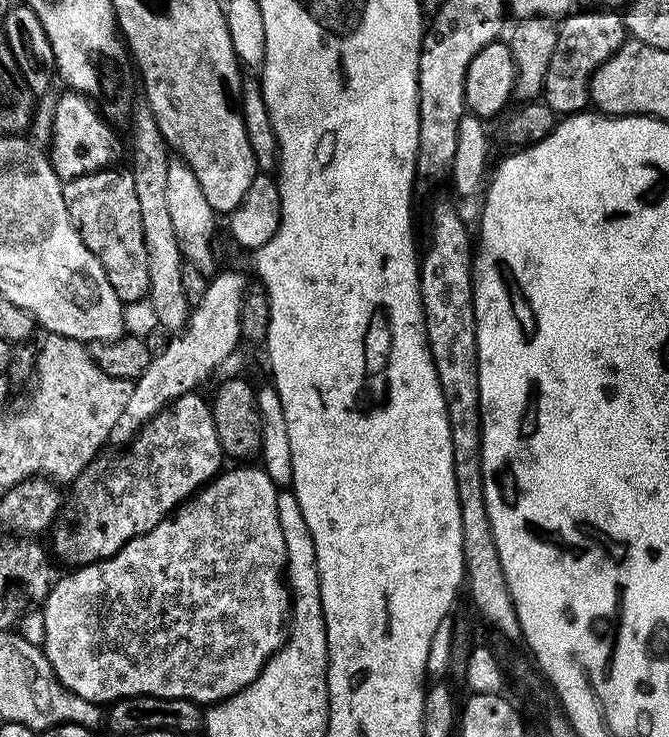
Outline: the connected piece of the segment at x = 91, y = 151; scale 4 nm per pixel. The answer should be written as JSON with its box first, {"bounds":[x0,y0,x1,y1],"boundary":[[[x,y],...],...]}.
{"bounds":[50,90,116,182],"boundary":[[[68,90],[65,93],[64,97],[61,95],[56,101],[50,141],[52,169],[62,182],[109,167],[113,163],[112,155],[116,152],[116,140],[112,137],[113,125],[104,119],[97,105],[79,92]]]}

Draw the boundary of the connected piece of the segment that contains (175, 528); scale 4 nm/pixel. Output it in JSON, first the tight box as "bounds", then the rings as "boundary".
{"bounds":[42,466,290,706],"boundary":[[[232,466],[229,472],[223,471],[195,499],[177,508],[168,519],[154,526],[154,530],[126,542],[126,546],[122,546],[122,550],[118,550],[110,558],[79,565],[75,570],[69,571],[72,572],[69,576],[64,576],[61,580],[59,577],[53,583],[47,598],[42,602],[42,647],[45,658],[50,662],[62,686],[69,688],[75,696],[101,706],[111,705],[113,700],[121,700],[127,696],[186,698],[198,705],[207,706],[238,694],[258,678],[266,662],[288,638],[290,593],[286,583],[286,538],[282,538],[282,525],[278,522],[278,489],[263,467],[248,467],[252,466]]]}

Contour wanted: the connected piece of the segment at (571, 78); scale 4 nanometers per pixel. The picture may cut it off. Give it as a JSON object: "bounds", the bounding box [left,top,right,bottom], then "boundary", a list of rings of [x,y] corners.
{"bounds":[542,10,626,117],"boundary":[[[579,10],[565,15],[559,21],[557,27],[557,41],[554,47],[554,54],[550,57],[550,66],[547,73],[542,95],[543,103],[548,104],[553,112],[561,117],[573,115],[585,111],[589,107],[590,82],[595,74],[612,57],[615,52],[624,45],[626,33],[624,30],[624,18],[616,10]]]}

